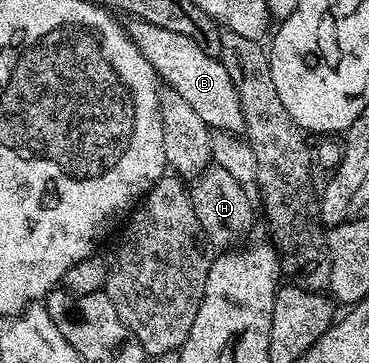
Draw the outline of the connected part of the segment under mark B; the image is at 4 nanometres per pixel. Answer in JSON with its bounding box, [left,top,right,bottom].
[127,21,245,135]

